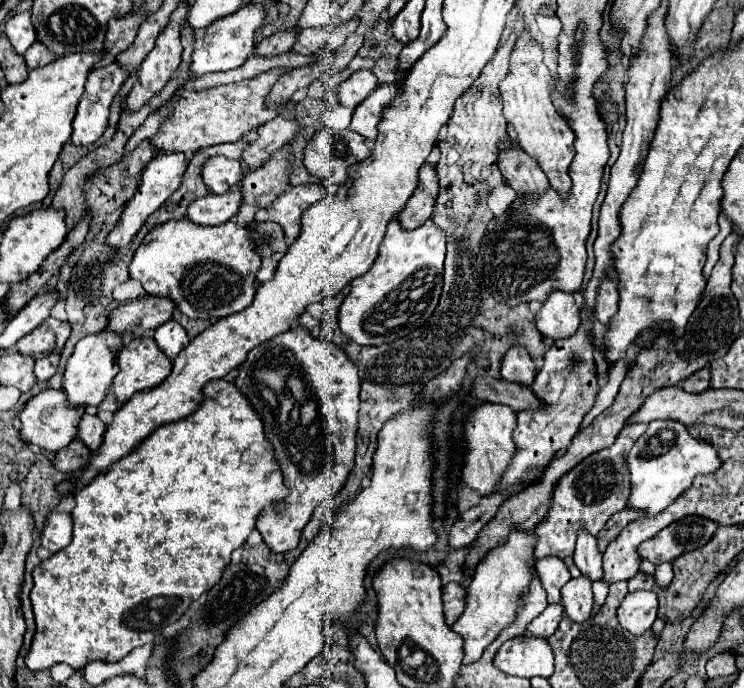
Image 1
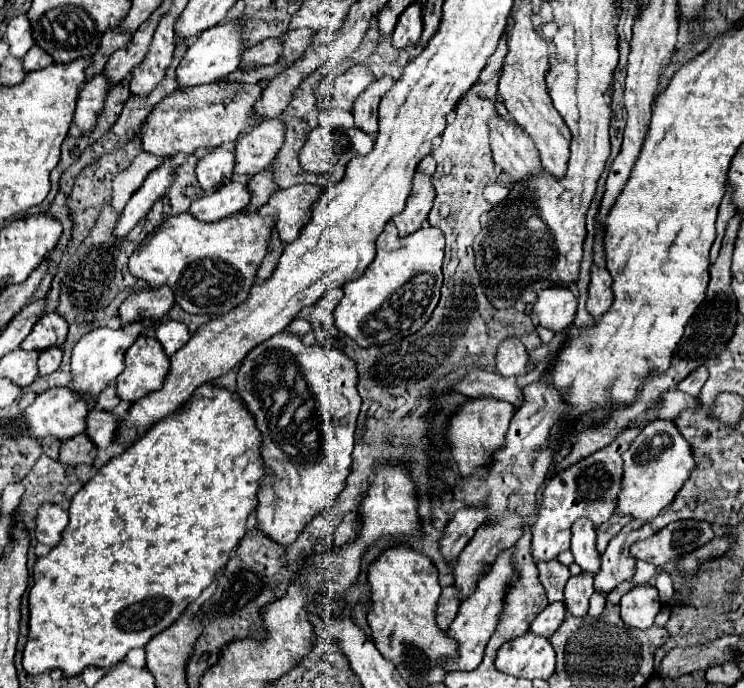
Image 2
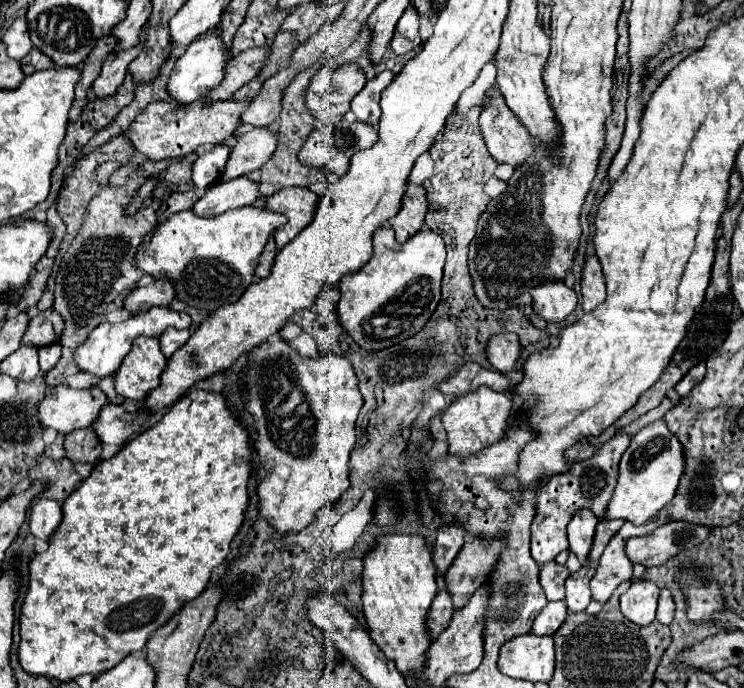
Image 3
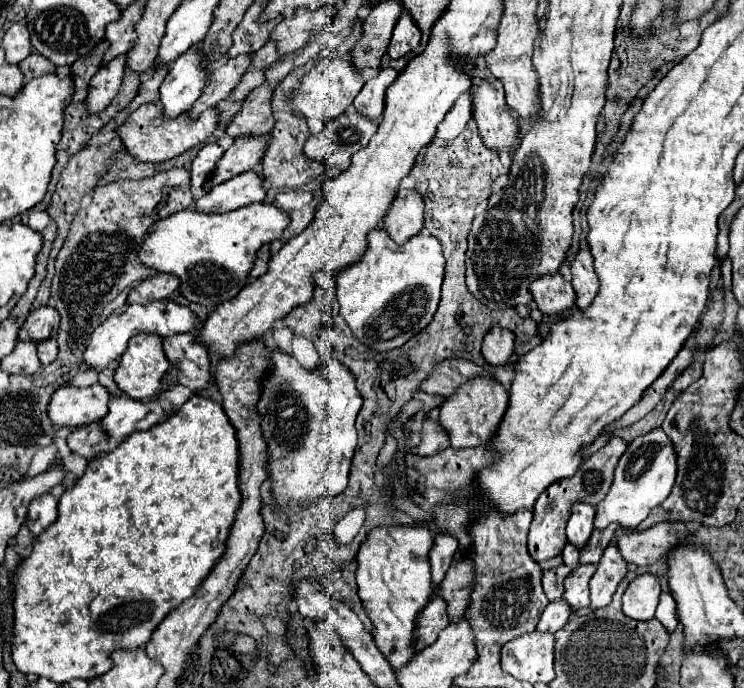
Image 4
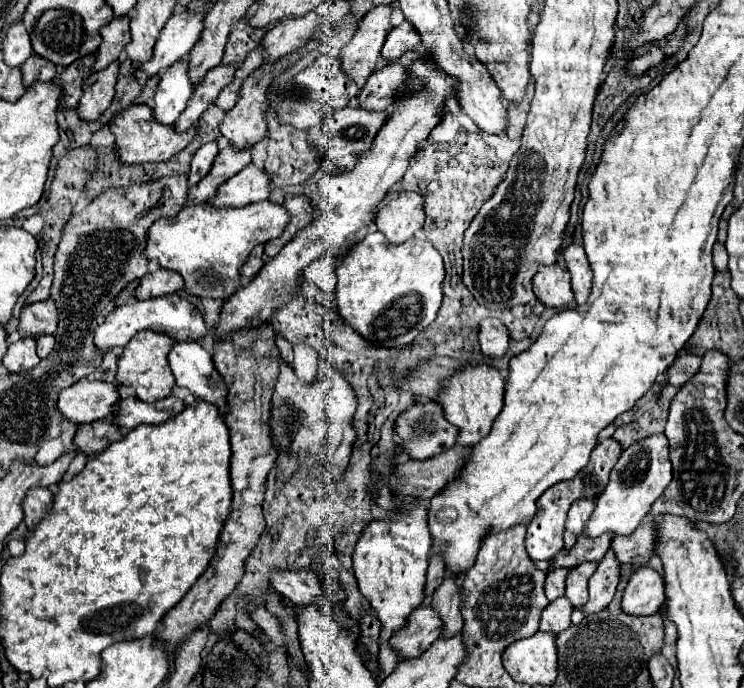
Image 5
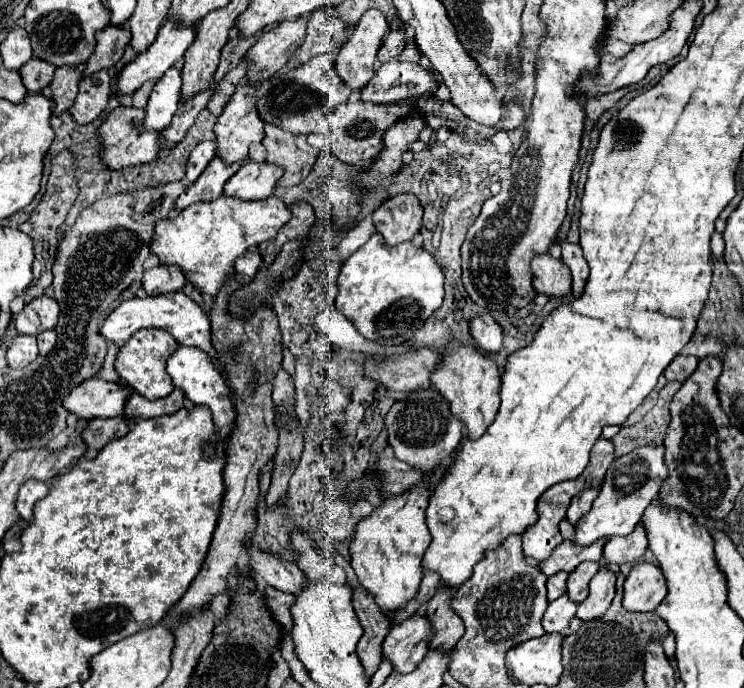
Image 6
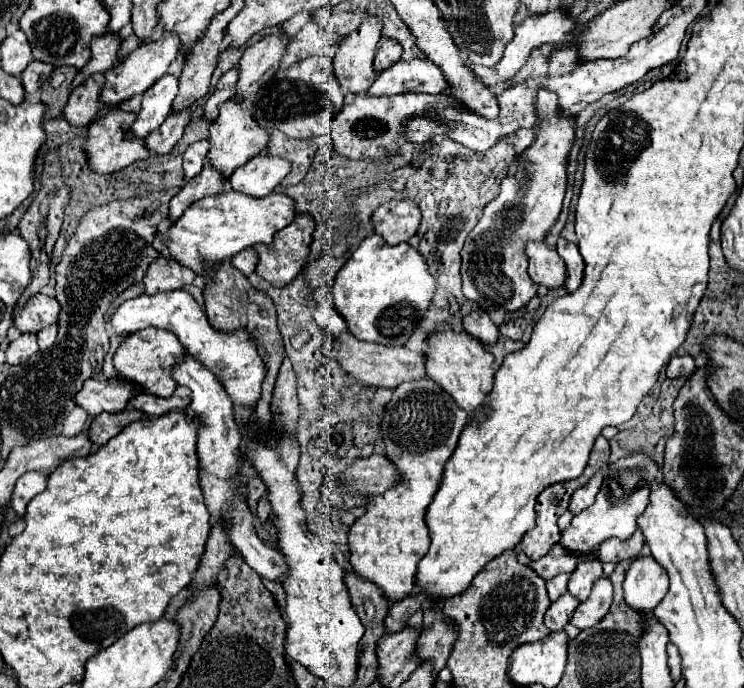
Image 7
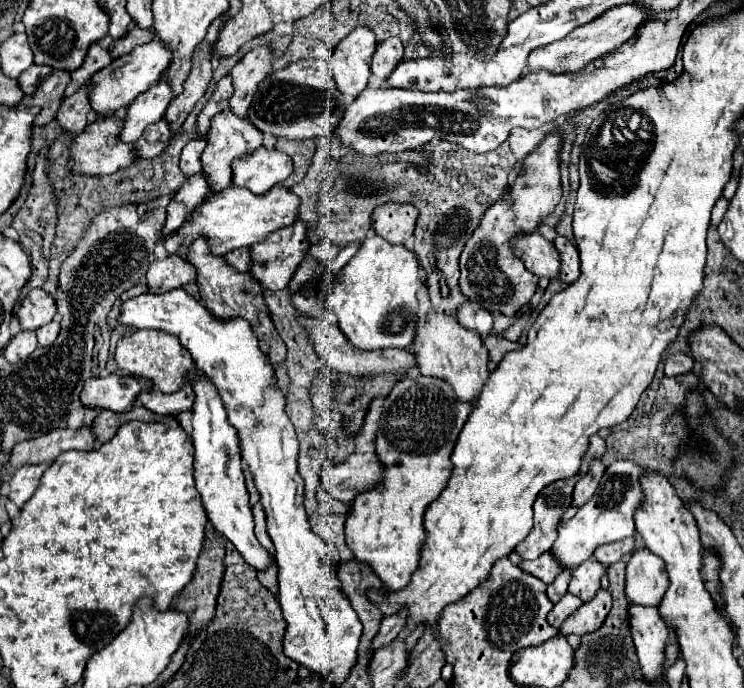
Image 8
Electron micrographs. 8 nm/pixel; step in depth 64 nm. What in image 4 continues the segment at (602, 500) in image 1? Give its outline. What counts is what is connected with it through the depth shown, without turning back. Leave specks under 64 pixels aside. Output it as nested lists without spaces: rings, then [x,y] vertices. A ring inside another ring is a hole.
[[[612,436],[604,448],[600,448],[590,458],[586,458],[586,462],[582,464],[580,472],[576,472],[576,476],[558,480],[556,484],[548,486],[548,490],[544,490],[540,494],[540,498],[536,500],[536,506],[534,506],[534,518],[532,518],[530,532],[528,532],[528,552],[536,562],[550,560],[562,552],[562,548],[566,544],[564,528],[566,528],[572,504],[590,502],[592,506],[596,506],[608,494],[608,488],[612,484],[612,472],[618,464],[620,456],[624,454],[624,450],[626,450],[626,442],[622,438]]]

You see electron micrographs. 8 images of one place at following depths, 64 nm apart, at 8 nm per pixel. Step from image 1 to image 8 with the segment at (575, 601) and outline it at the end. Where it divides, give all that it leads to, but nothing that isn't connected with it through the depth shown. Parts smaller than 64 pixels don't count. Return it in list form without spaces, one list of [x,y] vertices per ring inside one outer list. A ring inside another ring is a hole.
[[[586,560],[572,572],[572,580],[568,586],[570,594],[576,594],[582,602],[594,598],[600,588],[600,578],[606,574],[606,568],[598,560]]]

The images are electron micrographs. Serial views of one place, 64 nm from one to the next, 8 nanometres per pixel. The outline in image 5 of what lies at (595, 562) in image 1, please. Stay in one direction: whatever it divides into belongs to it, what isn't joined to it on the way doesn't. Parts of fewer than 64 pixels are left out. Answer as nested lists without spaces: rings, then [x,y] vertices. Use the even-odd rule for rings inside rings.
[[[580,498],[576,500],[570,510],[568,510],[568,520],[566,520],[566,530],[574,532],[580,536],[588,516],[592,514],[592,508],[594,508],[594,498]]]

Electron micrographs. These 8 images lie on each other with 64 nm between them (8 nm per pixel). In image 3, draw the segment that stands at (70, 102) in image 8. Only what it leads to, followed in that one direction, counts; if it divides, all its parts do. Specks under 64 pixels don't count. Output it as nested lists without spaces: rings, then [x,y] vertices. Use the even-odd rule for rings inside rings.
[[[144,44],[108,56],[108,60],[102,66],[100,76],[92,84],[92,92],[94,92],[96,98],[108,98],[108,96],[116,94],[118,86],[122,84],[122,80],[128,72],[128,64],[138,56],[140,48],[144,48]]]

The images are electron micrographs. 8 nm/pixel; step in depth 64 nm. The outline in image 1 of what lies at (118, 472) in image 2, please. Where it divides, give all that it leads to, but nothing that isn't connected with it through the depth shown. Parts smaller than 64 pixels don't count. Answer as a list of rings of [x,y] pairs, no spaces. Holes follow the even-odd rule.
[[[212,380],[204,386],[202,394],[202,404],[188,416],[170,424],[158,426],[138,448],[132,450],[132,454],[120,458],[118,462],[110,464],[104,472],[100,472],[92,482],[88,482],[82,490],[76,492],[74,500],[76,506],[72,510],[72,542],[54,552],[48,560],[40,562],[34,568],[34,588],[30,592],[30,602],[34,610],[34,622],[36,622],[36,632],[32,638],[32,646],[26,654],[26,666],[34,672],[38,670],[48,670],[54,664],[68,664],[74,670],[82,670],[88,662],[102,660],[102,662],[118,662],[126,654],[130,654],[134,648],[144,646],[148,642],[154,642],[158,634],[170,624],[174,624],[190,606],[190,602],[198,600],[204,592],[208,592],[222,576],[224,568],[230,564],[230,554],[240,548],[250,532],[256,528],[256,518],[262,512],[264,506],[276,506],[280,500],[284,500],[284,494],[288,488],[284,486],[282,472],[272,460],[272,446],[268,440],[264,440],[264,428],[260,424],[260,418],[256,412],[252,412],[252,406],[244,396],[240,396],[240,390],[226,382],[226,380]]]

